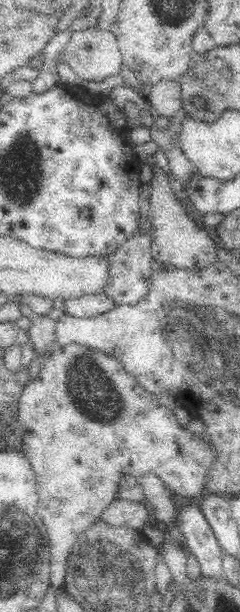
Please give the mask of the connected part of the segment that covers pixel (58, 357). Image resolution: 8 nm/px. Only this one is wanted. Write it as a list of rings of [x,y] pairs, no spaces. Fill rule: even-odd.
[[[81,341],[64,343],[60,348],[46,356],[41,362],[40,369],[38,370],[38,377],[35,379],[29,378],[22,389],[20,389],[17,414],[19,422],[23,427],[22,449],[24,454],[28,456],[28,460],[30,460],[30,464],[32,464],[32,468],[34,468],[34,472],[36,473],[37,511],[44,521],[44,526],[46,526],[49,531],[49,542],[51,545],[51,586],[54,586],[54,588],[58,588],[65,581],[66,559],[68,559],[68,555],[71,553],[70,545],[75,544],[76,536],[80,531],[85,530],[95,520],[101,518],[101,515],[105,513],[108,505],[116,500],[120,481],[125,482],[129,479],[137,480],[150,473],[156,473],[166,482],[168,488],[174,493],[181,495],[184,499],[196,499],[200,496],[200,493],[205,490],[203,484],[206,480],[206,473],[208,472],[211,460],[213,459],[213,453],[207,451],[205,446],[201,445],[197,434],[193,434],[189,429],[178,425],[172,410],[169,410],[166,406],[159,406],[158,401],[159,398],[140,387],[140,384],[134,380],[131,373],[128,373],[124,369],[123,363],[117,357],[97,347],[90,347]]]

